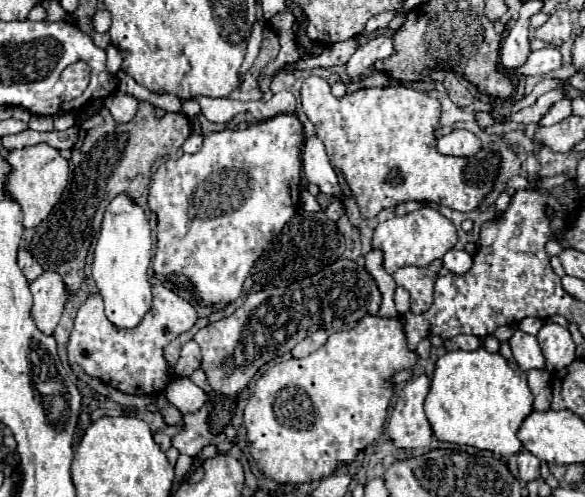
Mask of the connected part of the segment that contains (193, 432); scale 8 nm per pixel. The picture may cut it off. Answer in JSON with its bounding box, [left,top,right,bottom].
[173,407,233,455]

